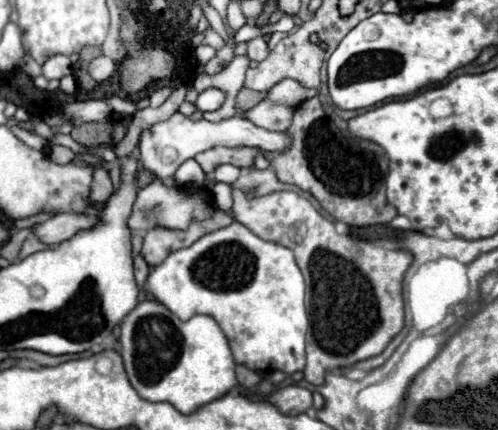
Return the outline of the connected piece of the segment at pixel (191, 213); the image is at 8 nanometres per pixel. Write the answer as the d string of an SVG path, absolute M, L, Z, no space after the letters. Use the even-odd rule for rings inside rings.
M154 180L146 188L138 190L138 198L132 210L132 216L128 220L128 226L134 232L144 232L154 226L164 226L164 228L178 228L186 230L192 220L204 220L210 216L210 204L206 194L196 194L194 190L178 190L172 188L168 180Z

